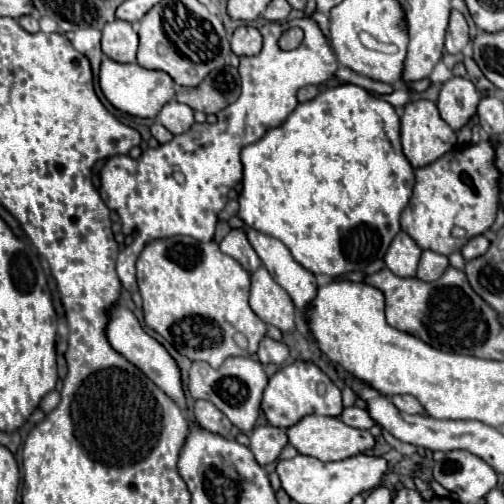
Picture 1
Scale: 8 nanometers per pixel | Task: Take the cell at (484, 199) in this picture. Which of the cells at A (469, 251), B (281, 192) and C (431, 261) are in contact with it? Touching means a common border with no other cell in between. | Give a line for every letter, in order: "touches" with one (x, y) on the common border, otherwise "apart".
A: touches (471, 238)
B: touches (409, 199)
C: touches (435, 252)

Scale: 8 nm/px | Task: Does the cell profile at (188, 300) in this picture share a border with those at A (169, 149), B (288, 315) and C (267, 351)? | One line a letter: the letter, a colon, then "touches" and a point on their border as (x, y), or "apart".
A: touches (157, 240)
B: touches (250, 305)
C: touches (258, 345)

